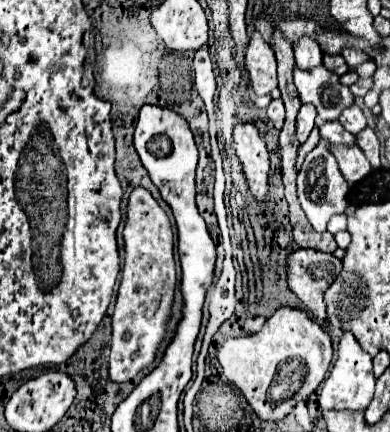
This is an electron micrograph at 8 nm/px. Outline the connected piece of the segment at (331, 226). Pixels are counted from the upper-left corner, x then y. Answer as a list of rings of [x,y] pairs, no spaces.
[[[347,213],[333,216],[327,224],[327,231],[336,234],[347,229]]]

